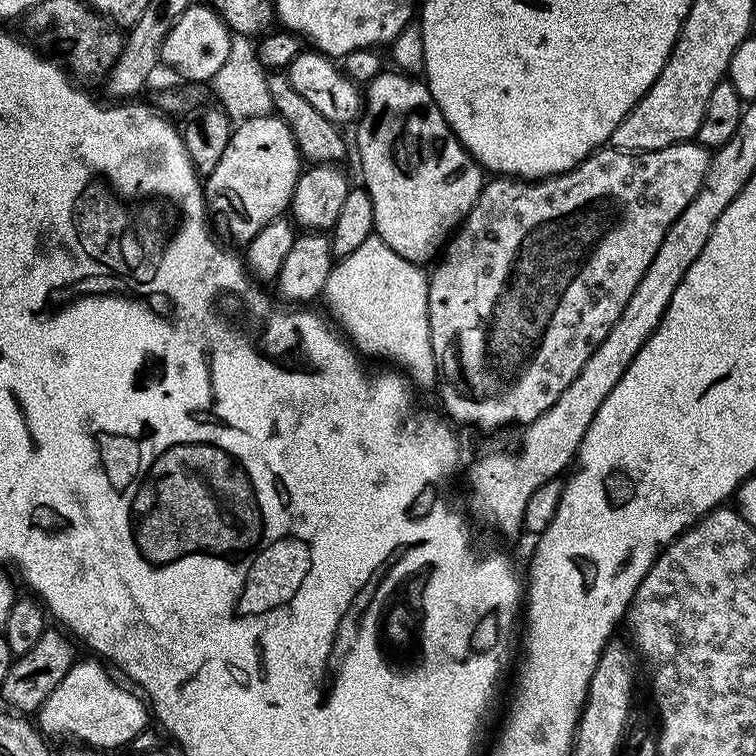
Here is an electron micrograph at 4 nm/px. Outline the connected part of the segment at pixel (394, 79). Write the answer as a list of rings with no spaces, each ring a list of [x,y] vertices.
[[[384,70],[379,76],[372,77],[363,93],[362,115],[354,124],[358,154],[361,155],[358,168],[361,173],[364,172],[362,184],[372,199],[375,235],[380,236],[386,246],[393,248],[402,258],[423,262],[441,251],[450,233],[480,197],[482,169],[471,156],[467,156],[460,160],[462,170],[458,170],[460,164],[446,164],[454,166],[456,176],[450,176],[452,172],[448,170],[452,168],[446,168],[446,172],[444,168],[442,172],[436,172],[436,168],[432,168],[432,172],[422,168],[420,172],[408,162],[410,158],[404,158],[400,134],[406,134],[404,128],[412,130],[408,124],[404,126],[404,122],[408,122],[408,110],[414,112],[420,108],[430,90],[427,83],[411,75],[391,71]]]

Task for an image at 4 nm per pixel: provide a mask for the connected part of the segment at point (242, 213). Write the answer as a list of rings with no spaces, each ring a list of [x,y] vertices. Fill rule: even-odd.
[[[269,114],[237,123],[218,166],[203,181],[211,223],[230,239],[247,246],[263,227],[281,219],[280,212],[289,211],[301,168],[301,152],[279,116]]]

